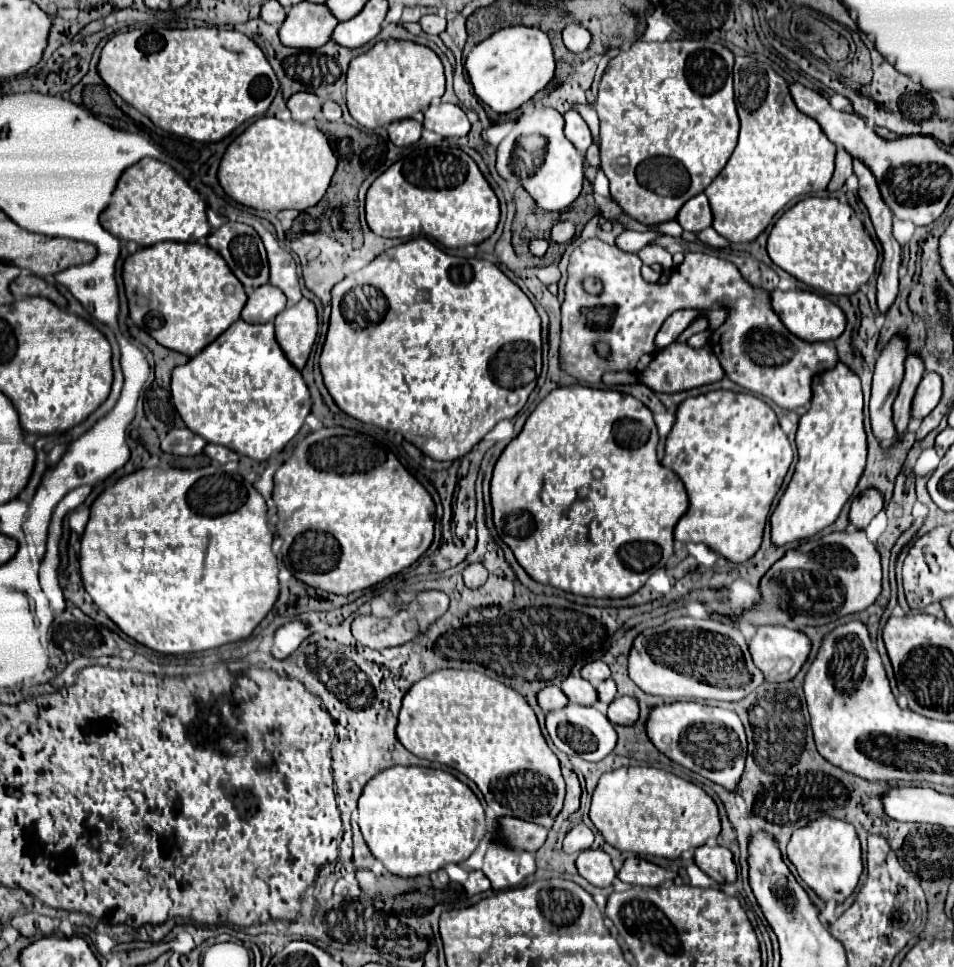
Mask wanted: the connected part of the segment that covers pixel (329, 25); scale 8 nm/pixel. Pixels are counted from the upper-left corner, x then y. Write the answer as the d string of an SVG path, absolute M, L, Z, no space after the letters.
M302 1L288 9L286 21L280 27L280 41L294 49L318 49L330 41L338 21L326 5Z

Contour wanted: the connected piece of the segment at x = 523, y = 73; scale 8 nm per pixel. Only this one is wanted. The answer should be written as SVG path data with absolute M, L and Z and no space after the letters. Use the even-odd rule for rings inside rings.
M506 27L478 43L466 59L468 81L480 101L494 111L510 113L542 91L555 72L553 49L546 33L530 27Z

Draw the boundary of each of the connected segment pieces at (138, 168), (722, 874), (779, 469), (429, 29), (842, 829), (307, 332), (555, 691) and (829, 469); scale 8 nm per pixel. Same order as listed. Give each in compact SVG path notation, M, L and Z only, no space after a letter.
M142 159L122 173L110 205L100 215L100 225L114 237L136 241L140 247L150 247L166 239L204 241L212 231L206 221L206 201L174 167L158 159Z
M702 845L694 852L694 861L708 877L712 877L718 883L734 883L736 881L736 863L734 857L730 853L730 849L726 847L708 847Z
M710 391L698 397L688 397L680 403L676 411L676 423L666 439L666 457L662 465L676 471L686 487L690 507L688 513L682 515L674 529L674 539L682 543L704 543L724 559L740 563L750 559L760 543L766 527L766 517L770 513L770 505L776 493L782 487L782 481L792 463L792 447L786 433L780 429L776 413L774 413L774 429L708 429L708 399L730 401L730 393L734 391Z
M424 15L420 19L420 25L430 35L440 35L446 29L446 19L442 15Z
M818 817L802 829L796 829L788 843L788 859L796 867L802 881L824 901L844 901L858 885L862 873L860 841L854 827L836 817Z
M300 299L294 307L282 311L274 319L276 341L280 343L288 361L302 369L308 361L312 345L318 335L318 315L310 299Z
M546 685L542 691L538 691L536 699L538 699L538 705L542 707L542 711L560 709L560 707L564 707L564 705L568 703L566 695L564 695L562 689L556 687L556 685Z
M842 361L812 379L812 401L810 409L800 417L796 447L796 471L770 519L772 541L776 545L808 539L834 523L864 471L866 433L862 415L862 387L858 375Z

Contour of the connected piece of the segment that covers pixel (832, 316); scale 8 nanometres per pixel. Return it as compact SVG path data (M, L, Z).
M774 289L772 291L772 305L774 305L774 311L780 315L782 323L804 341L832 341L838 335L842 335L842 331L846 327L846 315L842 315L838 305L834 305L828 297L816 295L812 291Z

